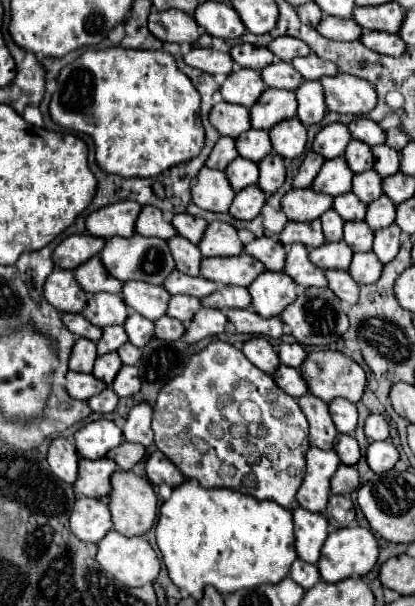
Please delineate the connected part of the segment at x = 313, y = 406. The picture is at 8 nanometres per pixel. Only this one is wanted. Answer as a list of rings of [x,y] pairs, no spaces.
[[[312,393],[298,399],[298,405],[302,407],[302,411],[310,423],[310,445],[330,451],[334,447],[334,439],[336,439],[338,431],[328,413],[328,405],[322,399],[314,397]]]

